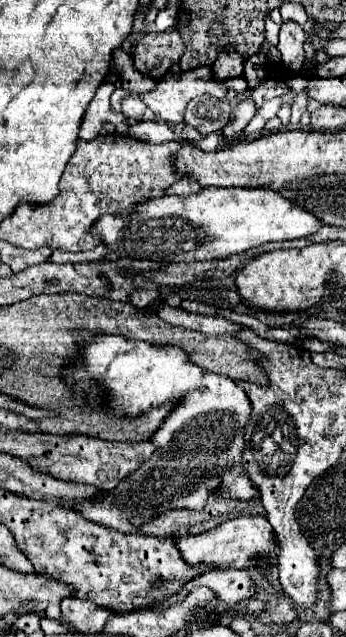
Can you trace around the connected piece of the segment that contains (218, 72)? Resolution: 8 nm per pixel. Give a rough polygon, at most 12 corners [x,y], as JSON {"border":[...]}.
{"border":[[220,52],[214,62],[214,78],[226,80],[242,74],[244,58]]}

